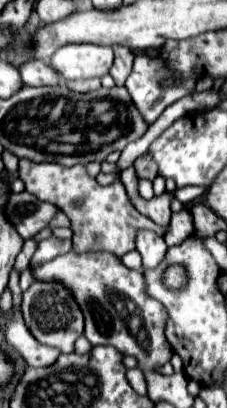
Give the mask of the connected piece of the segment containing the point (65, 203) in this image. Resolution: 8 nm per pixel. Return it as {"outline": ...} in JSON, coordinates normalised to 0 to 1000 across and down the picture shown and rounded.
{"outline":[[[97,387],[88,436],[115,451],[115,466],[167,480],[194,495],[229,495],[256,505],[300,534],[308,559],[326,569],[317,593],[335,618],[388,613],[476,613],[520,632],[599,608],[608,564],[678,564],[696,578],[731,574],[722,554],[696,554],[661,534],[626,529],[555,480],[555,461],[537,446],[441,456],[423,436],[405,436],[361,402],[291,412],[238,397],[141,397]]]}

